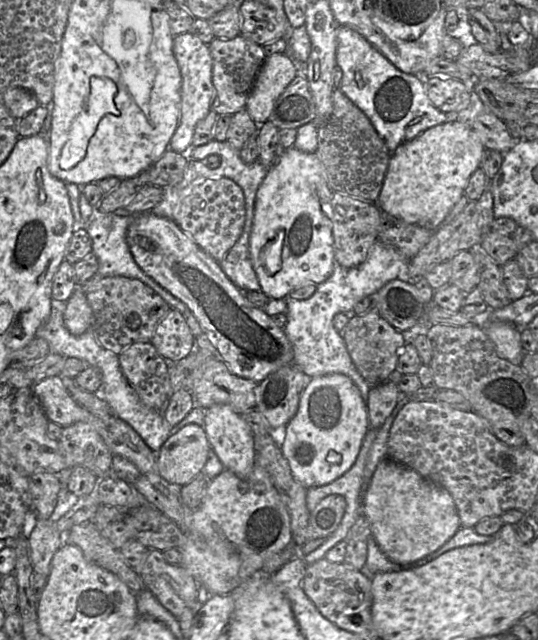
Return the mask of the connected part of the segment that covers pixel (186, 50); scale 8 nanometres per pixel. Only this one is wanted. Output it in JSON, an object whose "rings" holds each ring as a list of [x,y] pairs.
{"rings":[[[191,32],[174,37],[174,54],[181,71],[181,110],[179,124],[170,140],[169,148],[183,153],[192,146],[194,129],[211,111],[215,99],[212,82],[213,59],[209,46]]]}

